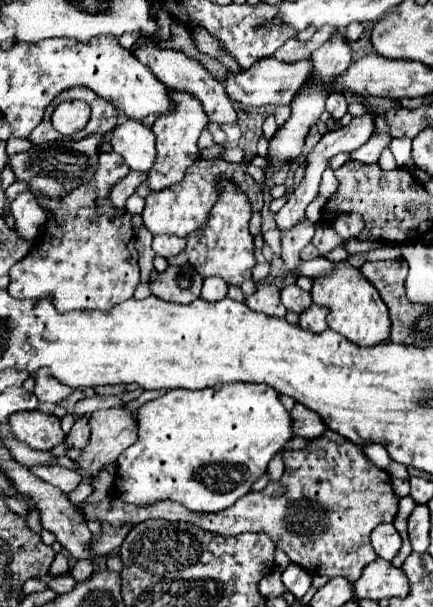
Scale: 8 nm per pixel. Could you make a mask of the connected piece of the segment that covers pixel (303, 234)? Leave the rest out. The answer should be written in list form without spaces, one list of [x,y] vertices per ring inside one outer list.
[[[304,219],[304,223],[300,223],[300,227],[296,227],[296,231],[282,231],[282,259],[284,259],[288,273],[296,275],[296,269],[302,263],[300,251],[304,245],[308,245],[312,241],[314,229],[316,227]]]

